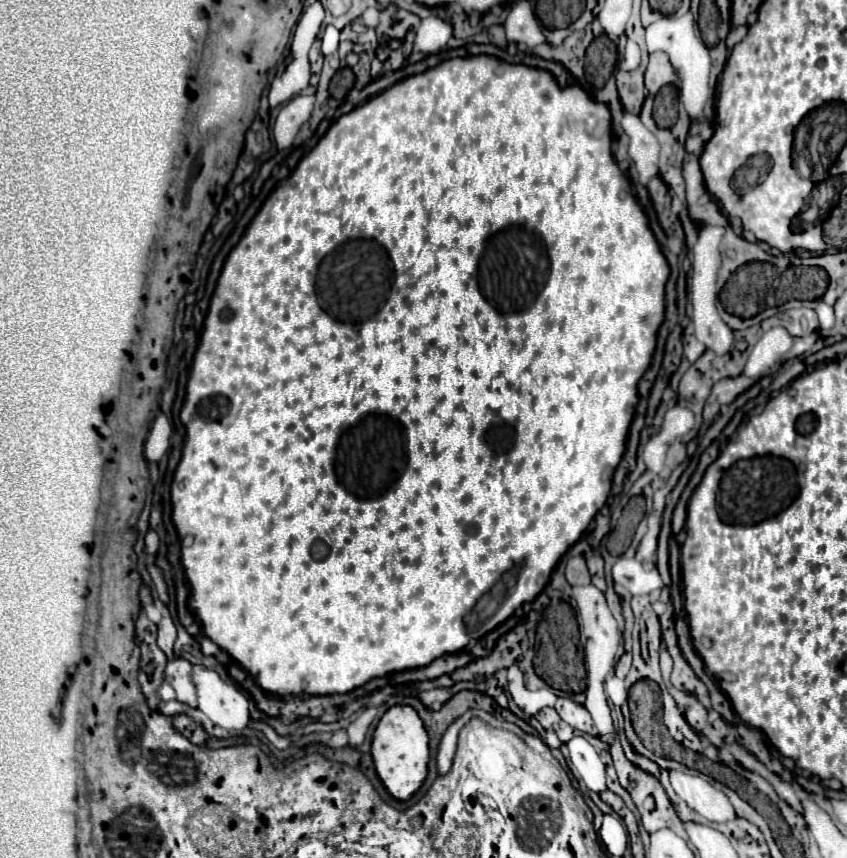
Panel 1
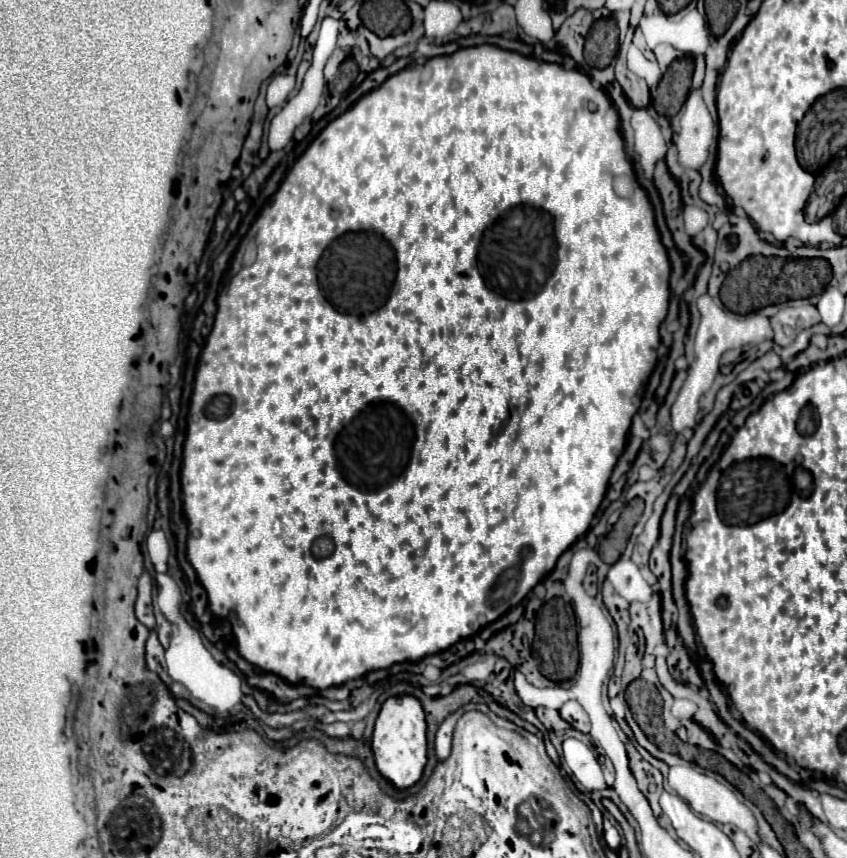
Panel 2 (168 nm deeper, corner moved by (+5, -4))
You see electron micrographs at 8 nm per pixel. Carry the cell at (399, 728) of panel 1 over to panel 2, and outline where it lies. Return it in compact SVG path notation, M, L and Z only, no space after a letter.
M399 695L389 697L377 717L371 747L375 755L377 769L385 779L389 779L397 789L407 789L413 783L419 781L423 767L427 763L427 723L425 723L425 711L421 707L421 701L413 695Z

